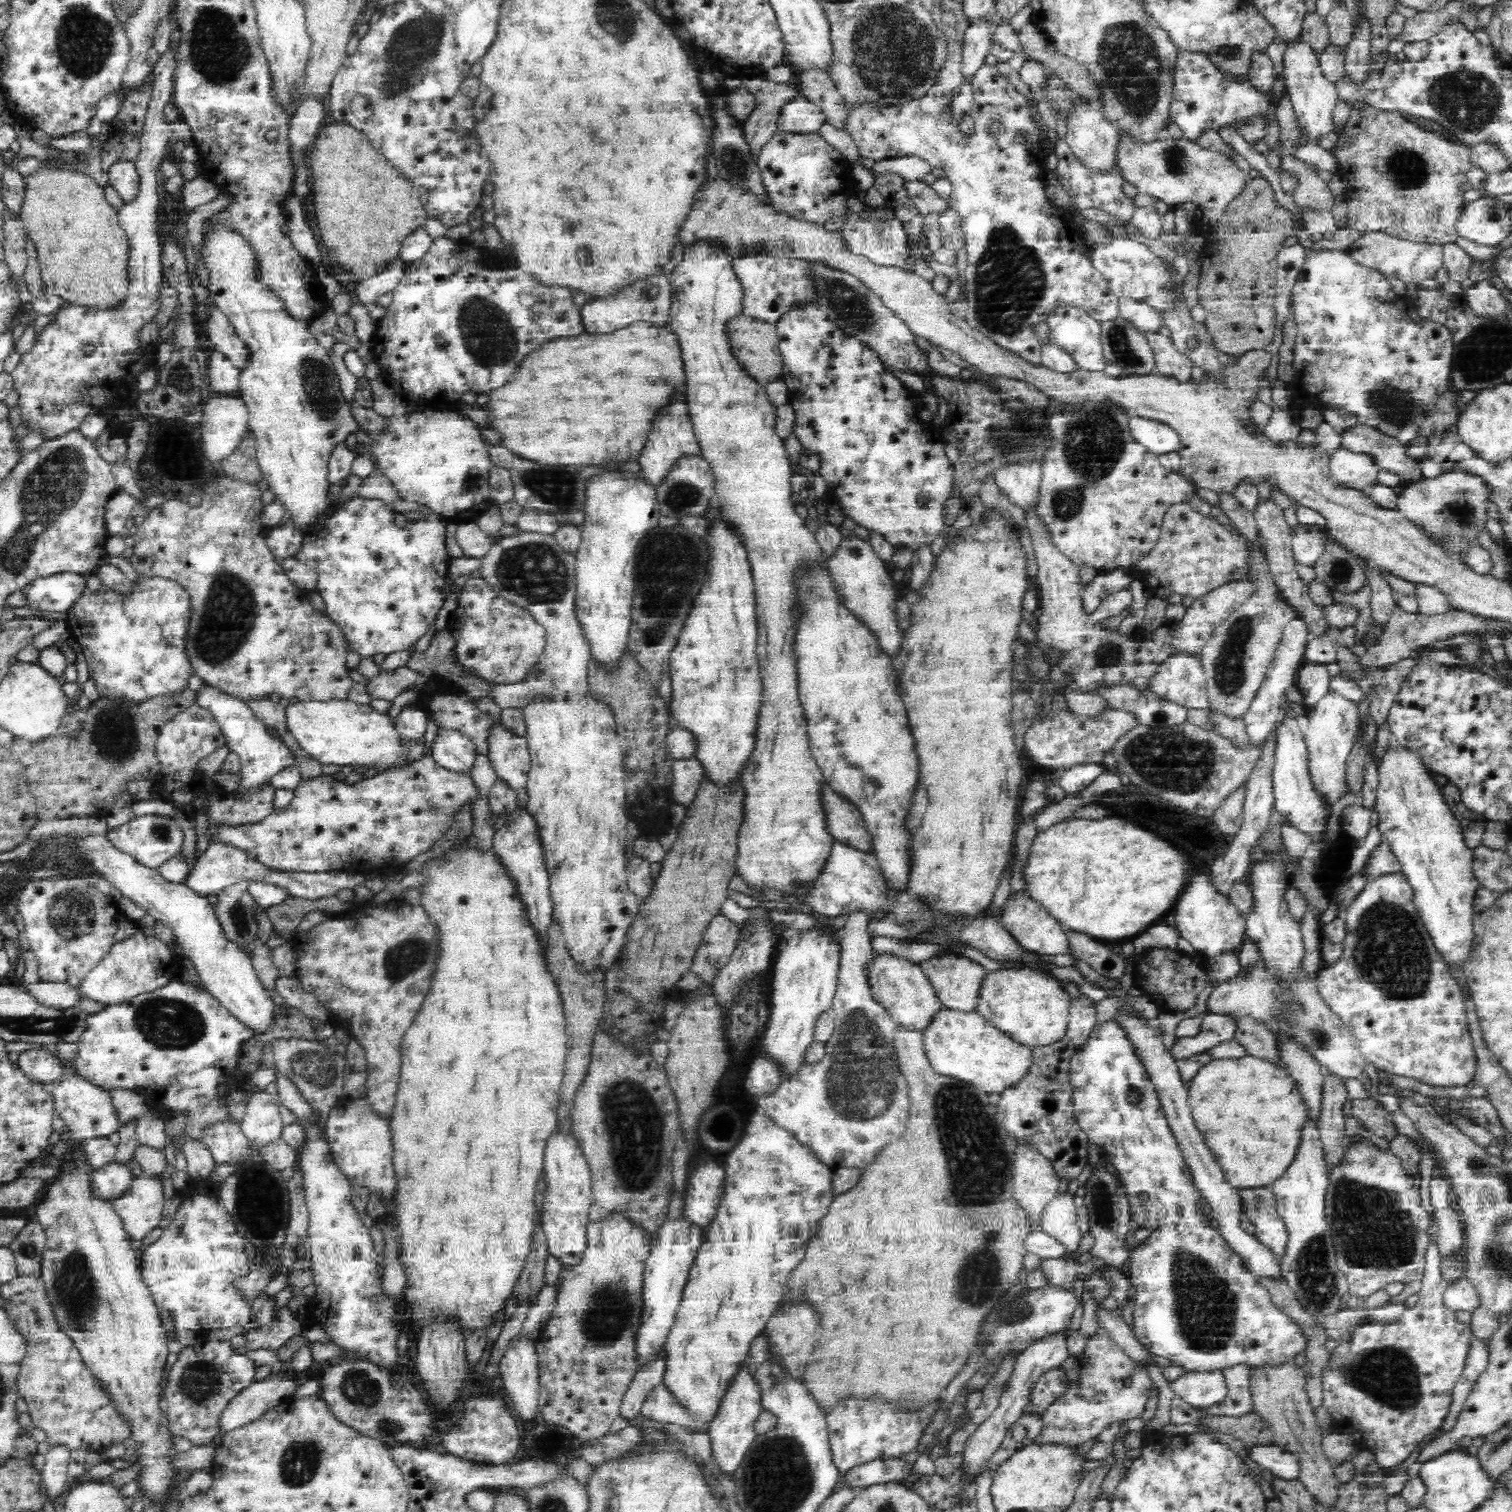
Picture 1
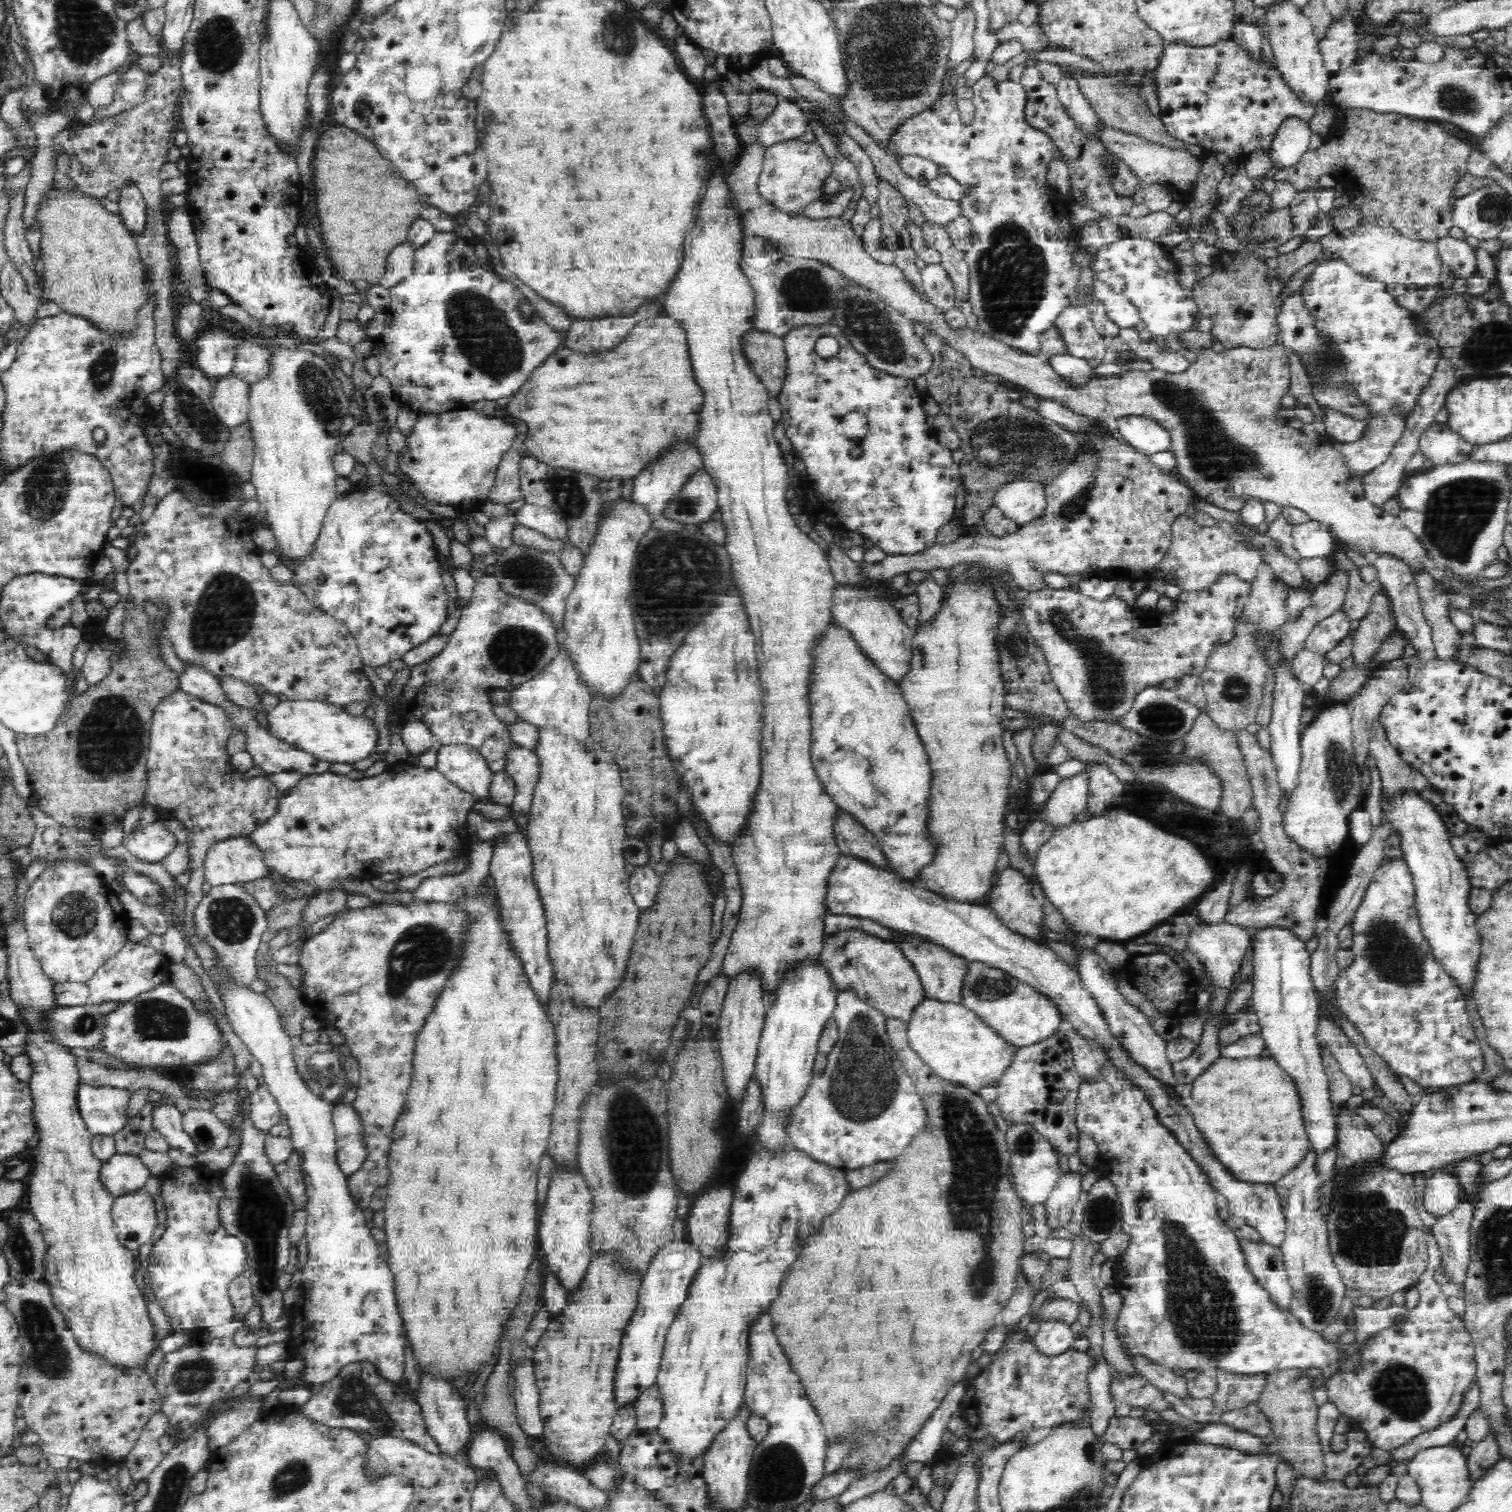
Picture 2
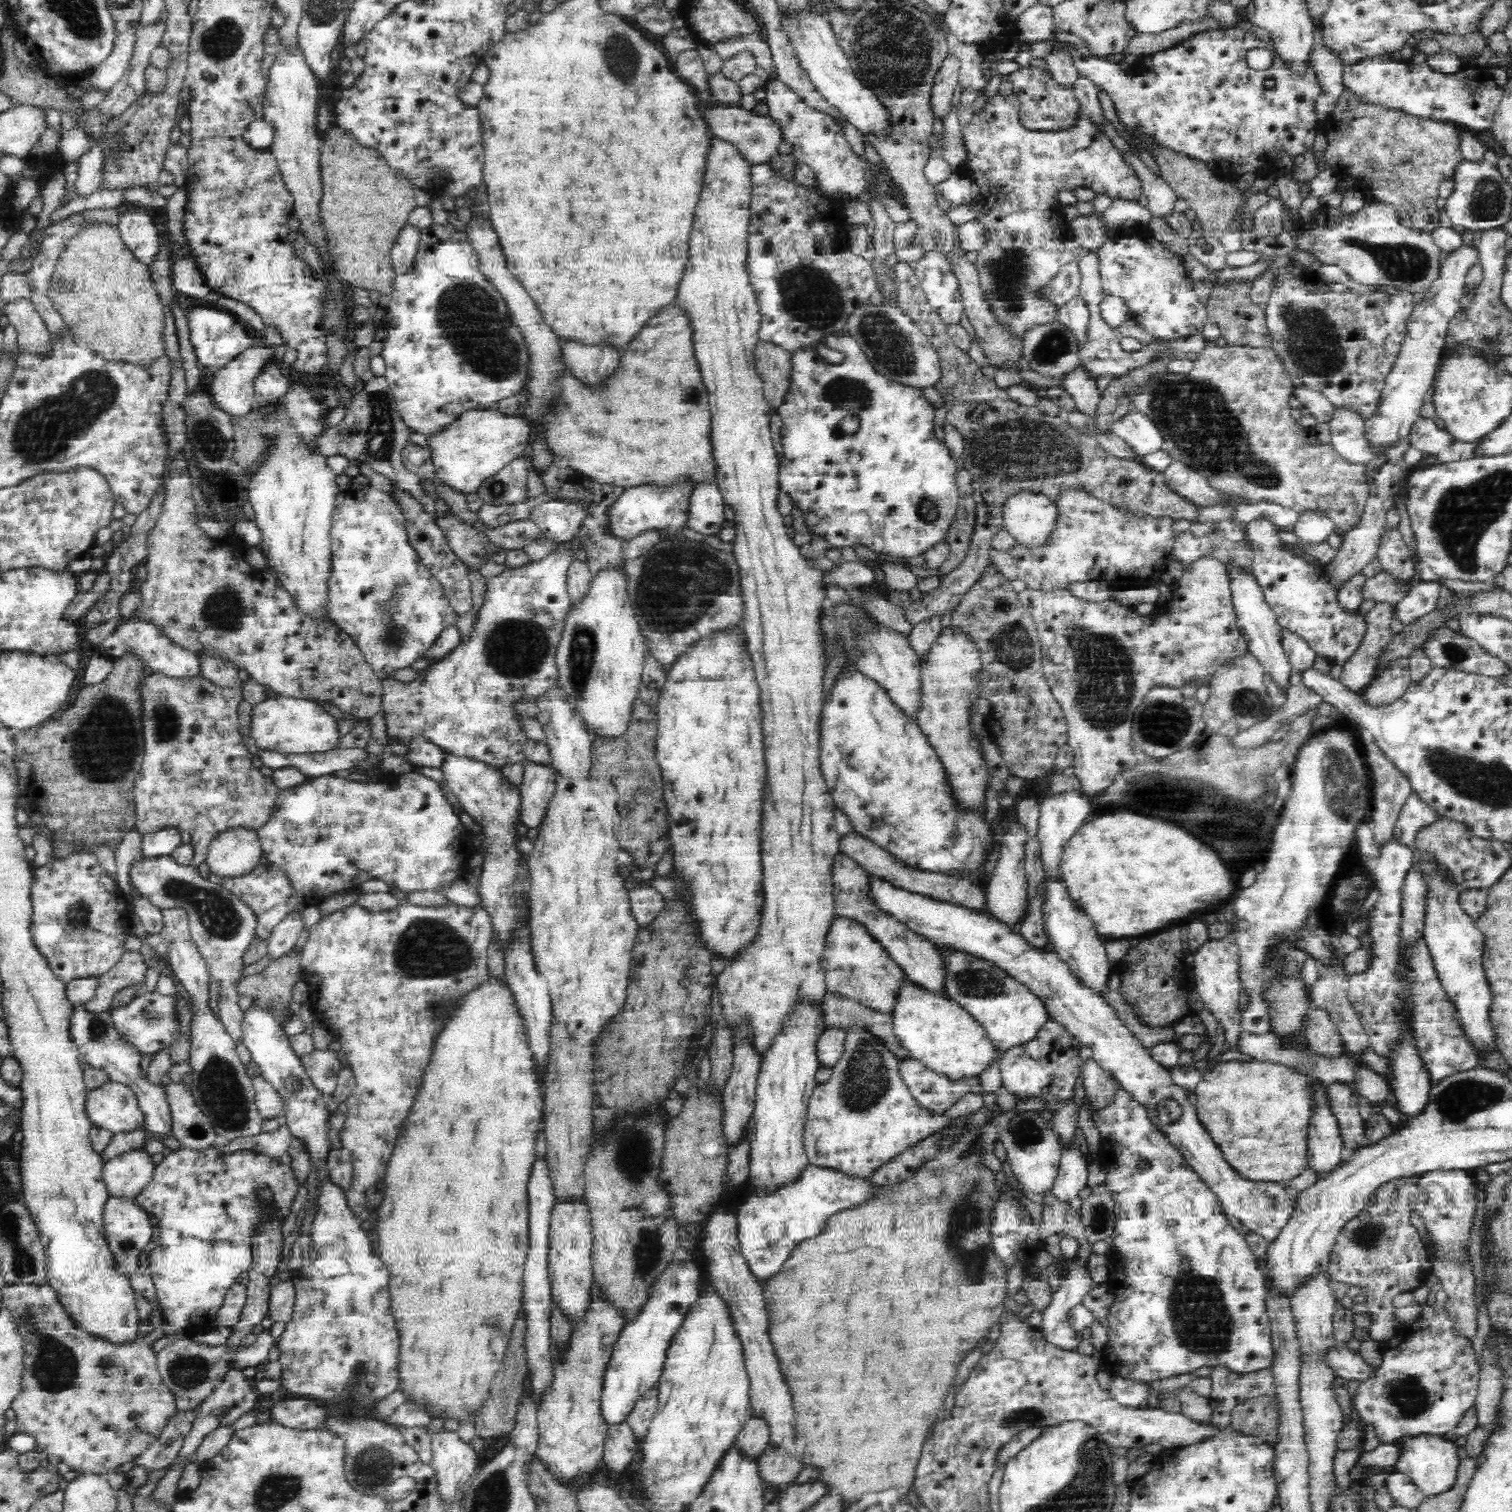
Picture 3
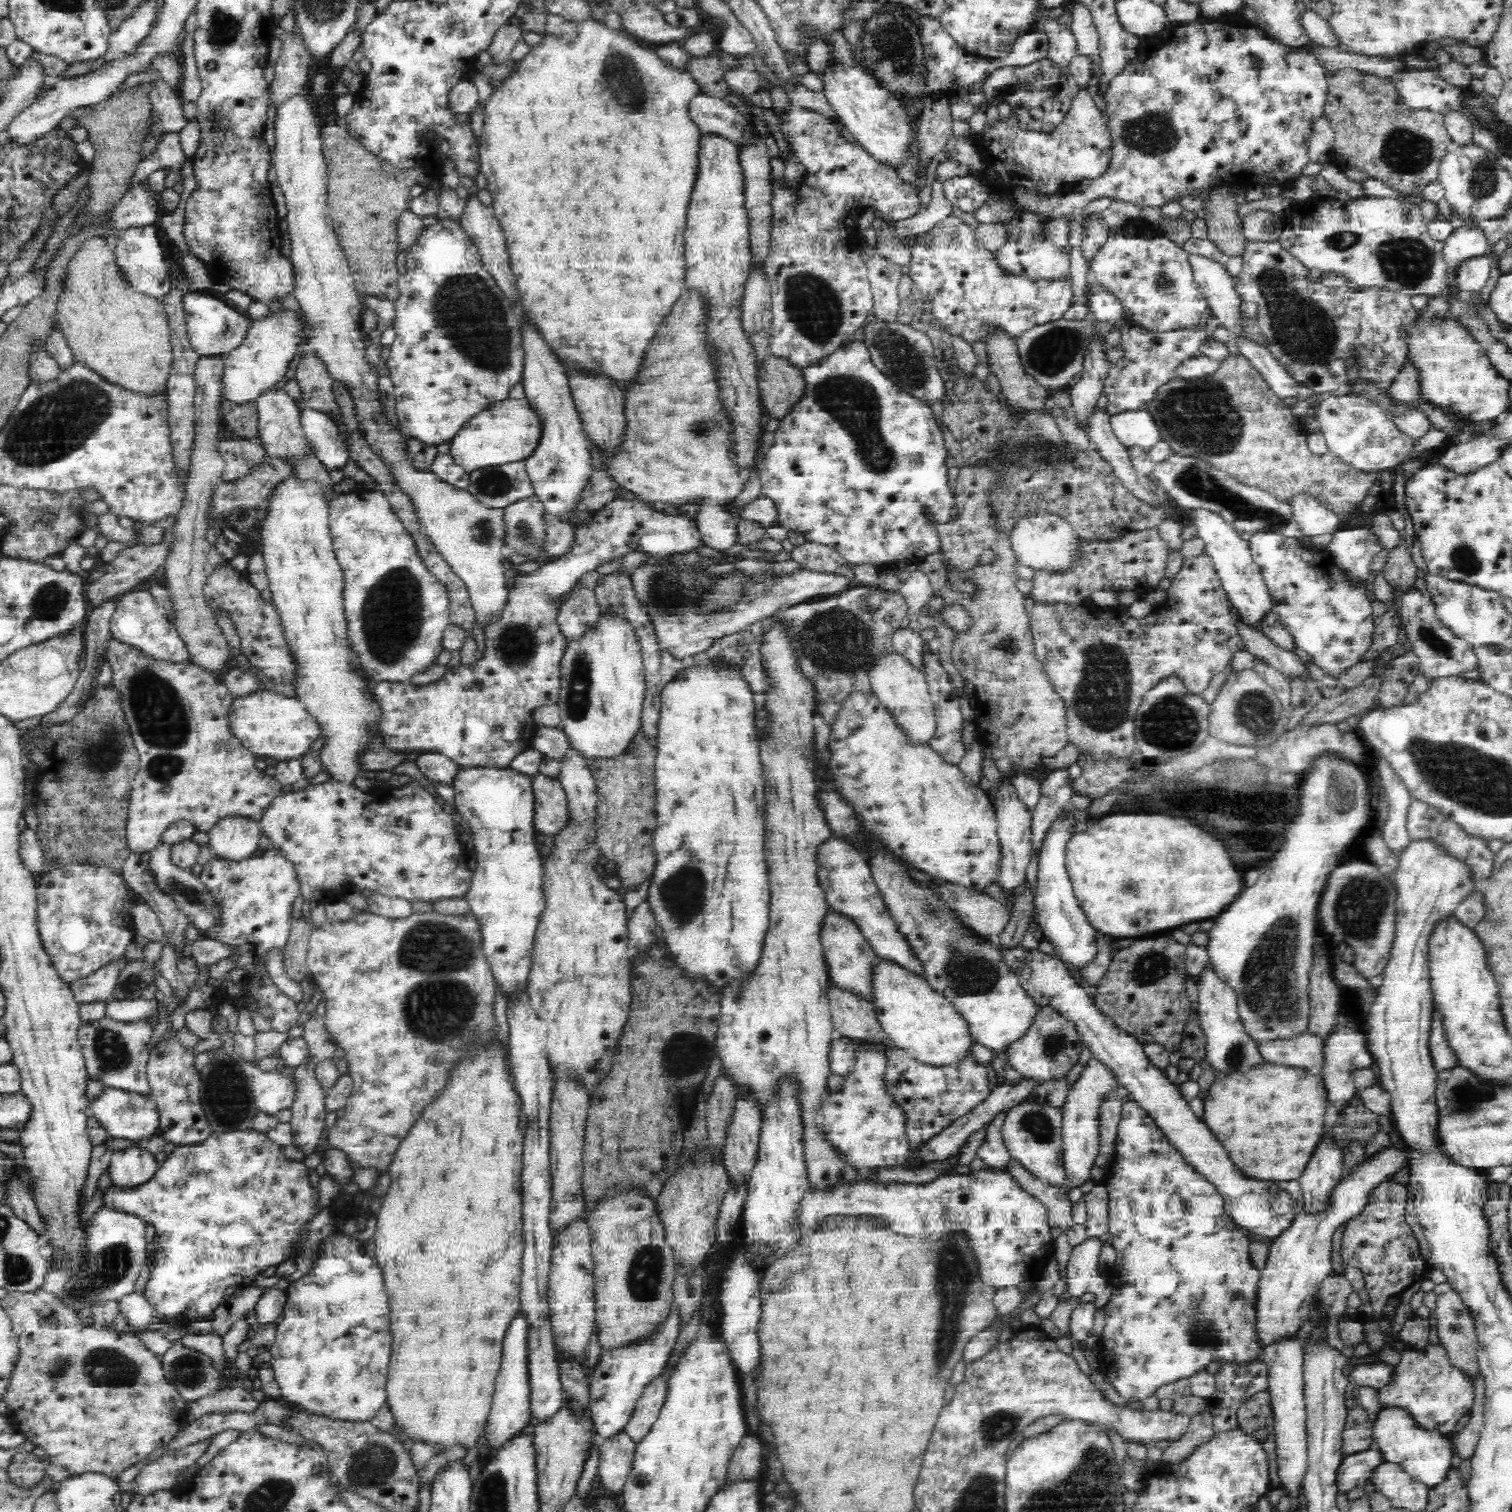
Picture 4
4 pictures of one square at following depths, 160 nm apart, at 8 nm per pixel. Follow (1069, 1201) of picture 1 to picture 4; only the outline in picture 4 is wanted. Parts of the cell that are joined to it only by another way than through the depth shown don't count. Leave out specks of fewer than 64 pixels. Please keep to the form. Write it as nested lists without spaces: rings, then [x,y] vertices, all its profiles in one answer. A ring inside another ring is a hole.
[[[1092,1058],[1088,1060],[1086,1066],[1083,1066],[1080,1077],[1069,1088],[1068,1096],[1062,1106],[1063,1124],[1061,1126],[1065,1174],[1062,1187],[1065,1192],[1092,1180],[1090,1170],[1095,1164],[1099,1145],[1098,1107],[1103,1096],[1112,1089],[1120,1089],[1116,1079],[1103,1064]]]

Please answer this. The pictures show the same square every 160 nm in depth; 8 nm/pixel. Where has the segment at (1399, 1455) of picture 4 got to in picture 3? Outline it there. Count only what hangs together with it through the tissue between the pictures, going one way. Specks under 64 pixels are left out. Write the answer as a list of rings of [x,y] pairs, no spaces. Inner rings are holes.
[[[1428,1434],[1404,1436],[1398,1443],[1403,1448],[1401,1451],[1403,1454],[1395,1465],[1395,1470],[1408,1475],[1425,1497],[1442,1495],[1452,1490],[1452,1486],[1456,1484],[1456,1474],[1460,1465],[1458,1445],[1444,1440],[1441,1436]]]

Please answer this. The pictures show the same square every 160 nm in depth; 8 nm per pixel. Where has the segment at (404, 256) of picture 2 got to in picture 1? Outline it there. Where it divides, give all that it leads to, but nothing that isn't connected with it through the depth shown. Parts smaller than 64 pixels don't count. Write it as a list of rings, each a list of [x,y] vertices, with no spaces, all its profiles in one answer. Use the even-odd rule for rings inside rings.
[[[397,257],[392,260],[392,263],[386,267],[384,272],[380,271],[380,274],[356,282],[355,291],[351,294],[354,301],[370,310],[371,305],[378,300],[379,296],[393,290],[403,272],[403,264]]]

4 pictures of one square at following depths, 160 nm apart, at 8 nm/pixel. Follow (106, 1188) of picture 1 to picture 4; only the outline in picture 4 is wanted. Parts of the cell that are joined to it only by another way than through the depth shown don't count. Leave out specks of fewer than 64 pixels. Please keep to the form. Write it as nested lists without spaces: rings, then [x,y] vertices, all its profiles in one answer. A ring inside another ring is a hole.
[[[132,1147],[116,1150],[108,1167],[111,1186],[136,1188],[148,1182],[157,1171],[158,1162],[146,1147]]]

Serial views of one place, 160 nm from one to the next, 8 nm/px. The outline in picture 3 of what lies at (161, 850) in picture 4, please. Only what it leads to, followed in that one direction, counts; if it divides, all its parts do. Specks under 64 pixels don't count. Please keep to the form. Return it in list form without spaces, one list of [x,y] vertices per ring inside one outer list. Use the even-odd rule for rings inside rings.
[[[171,856],[155,857],[132,862],[127,885],[135,886],[142,897],[157,908],[184,908],[189,918],[189,933],[206,963],[209,978],[218,984],[218,1014],[234,1042],[241,1040],[242,1011],[238,1005],[240,982],[246,977],[244,956],[250,940],[256,935],[258,919],[238,896],[224,885],[212,883],[200,876],[198,870],[182,867]]]

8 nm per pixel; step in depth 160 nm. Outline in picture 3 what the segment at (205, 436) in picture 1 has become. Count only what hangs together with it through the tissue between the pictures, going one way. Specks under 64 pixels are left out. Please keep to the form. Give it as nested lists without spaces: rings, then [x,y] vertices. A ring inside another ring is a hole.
[[[261,341],[252,344],[252,347],[231,361],[227,366],[212,375],[208,389],[211,392],[213,403],[231,418],[242,418],[248,416],[255,408],[254,378],[265,365],[272,362],[274,358],[274,348],[264,345]]]

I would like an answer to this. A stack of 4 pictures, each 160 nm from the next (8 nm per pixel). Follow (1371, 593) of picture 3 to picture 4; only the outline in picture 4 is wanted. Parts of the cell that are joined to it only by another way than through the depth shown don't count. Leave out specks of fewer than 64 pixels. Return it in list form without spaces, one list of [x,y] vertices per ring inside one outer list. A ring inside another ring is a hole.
[[[1402,532],[1400,546],[1388,554],[1387,562],[1382,571],[1384,580],[1388,582],[1388,586],[1392,590],[1392,600],[1386,602],[1385,607],[1387,610],[1396,610],[1398,616],[1401,616],[1400,600],[1402,600],[1402,596],[1406,594],[1406,590],[1416,588],[1416,577],[1421,574],[1412,561],[1404,536],[1405,534]]]

